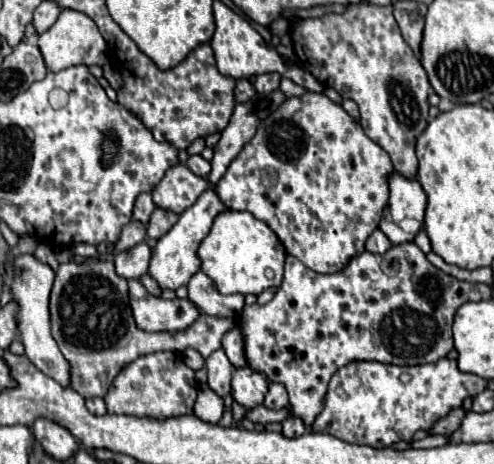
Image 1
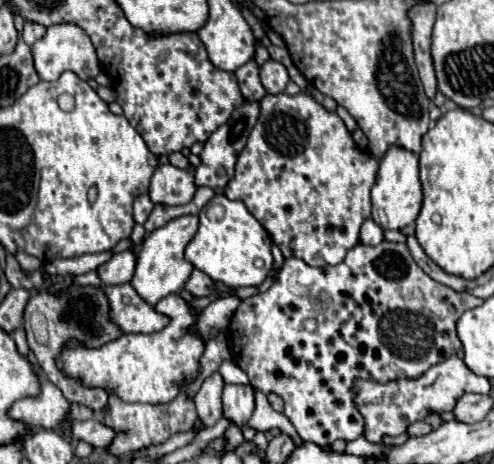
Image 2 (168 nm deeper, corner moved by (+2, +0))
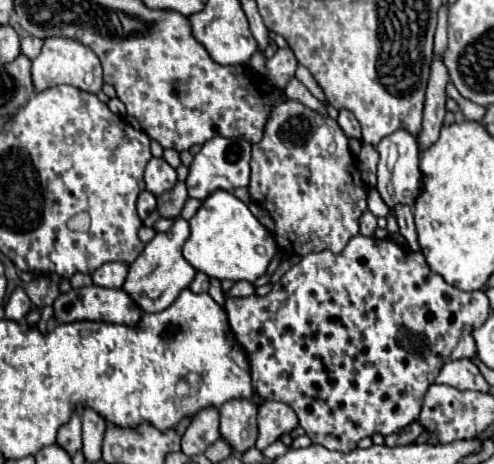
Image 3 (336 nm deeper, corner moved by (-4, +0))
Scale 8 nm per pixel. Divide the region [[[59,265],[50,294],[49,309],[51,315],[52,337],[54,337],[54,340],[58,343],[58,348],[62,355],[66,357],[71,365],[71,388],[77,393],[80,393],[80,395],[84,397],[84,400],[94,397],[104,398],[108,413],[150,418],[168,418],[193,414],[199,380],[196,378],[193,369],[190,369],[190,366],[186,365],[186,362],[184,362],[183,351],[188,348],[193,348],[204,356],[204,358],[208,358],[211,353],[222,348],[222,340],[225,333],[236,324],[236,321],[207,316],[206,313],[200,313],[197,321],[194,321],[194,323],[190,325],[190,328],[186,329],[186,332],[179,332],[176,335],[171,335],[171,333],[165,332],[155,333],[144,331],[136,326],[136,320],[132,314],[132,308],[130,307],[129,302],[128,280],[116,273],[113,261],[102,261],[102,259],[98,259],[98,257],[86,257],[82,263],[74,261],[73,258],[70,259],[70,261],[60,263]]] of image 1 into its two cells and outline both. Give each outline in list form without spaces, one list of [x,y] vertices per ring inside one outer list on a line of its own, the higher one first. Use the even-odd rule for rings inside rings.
[[[86,257],[82,263],[70,259],[60,263],[50,294],[52,337],[62,355],[71,365],[71,388],[84,400],[103,398],[125,365],[140,355],[155,351],[181,353],[188,348],[197,350],[204,358],[222,348],[225,333],[235,320],[221,319],[200,313],[197,321],[186,332],[176,335],[144,331],[136,326],[129,302],[128,280],[116,273],[113,261]]]
[[[155,351],[140,355],[129,365],[125,365],[112,380],[103,398],[108,413],[150,418],[182,416],[193,414],[198,383],[195,372],[184,362],[183,354]]]

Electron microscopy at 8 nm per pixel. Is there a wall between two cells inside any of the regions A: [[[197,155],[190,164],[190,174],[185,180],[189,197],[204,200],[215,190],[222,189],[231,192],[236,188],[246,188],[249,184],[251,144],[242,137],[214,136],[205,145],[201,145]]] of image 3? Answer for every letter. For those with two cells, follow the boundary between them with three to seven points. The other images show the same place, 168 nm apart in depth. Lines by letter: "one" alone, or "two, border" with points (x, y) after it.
A: one

